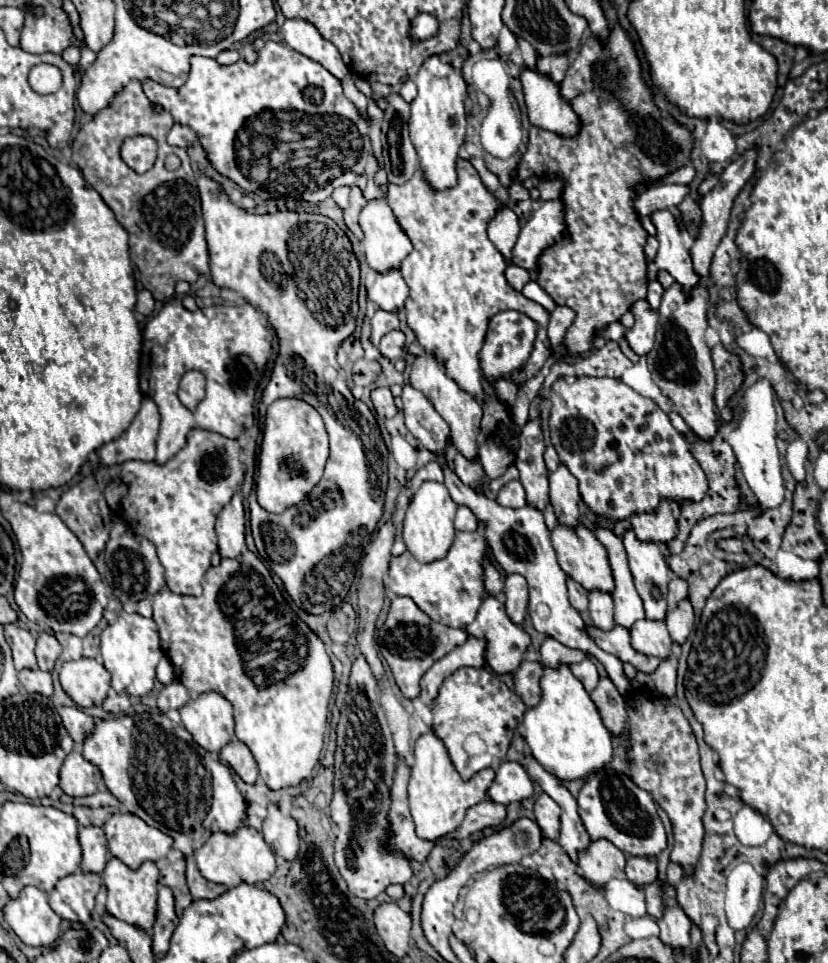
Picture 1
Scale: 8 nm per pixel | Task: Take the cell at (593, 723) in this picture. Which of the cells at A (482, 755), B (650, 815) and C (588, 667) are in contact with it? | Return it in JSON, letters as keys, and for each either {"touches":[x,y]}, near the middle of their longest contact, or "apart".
{"A":{"touches":[521,719]},"B":{"touches":[595,770]},"C":{"touches":[578,679]}}

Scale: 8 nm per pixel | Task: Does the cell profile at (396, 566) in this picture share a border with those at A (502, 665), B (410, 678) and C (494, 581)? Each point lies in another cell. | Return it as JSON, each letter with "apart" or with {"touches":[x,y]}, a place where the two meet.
{"A":{"touches":[477,611]},"B":{"touches":[426,612]},"C":{"touches":[484,575]}}

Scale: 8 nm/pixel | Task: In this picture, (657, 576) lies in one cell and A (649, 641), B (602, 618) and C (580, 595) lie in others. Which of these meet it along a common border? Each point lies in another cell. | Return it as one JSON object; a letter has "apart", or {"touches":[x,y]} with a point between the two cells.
{"A":{"touches":[655,617]},"B":"apart","C":"apart"}

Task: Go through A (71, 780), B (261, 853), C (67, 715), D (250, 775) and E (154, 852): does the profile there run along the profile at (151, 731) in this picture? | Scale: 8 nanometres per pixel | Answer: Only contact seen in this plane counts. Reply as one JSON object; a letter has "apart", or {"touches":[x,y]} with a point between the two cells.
{"A":{"touches":[92,763]},"B":{"touches":[216,832]},"C":{"touches":[88,734]},"D":{"touches":[223,762]},"E":{"touches":[151,825]}}

